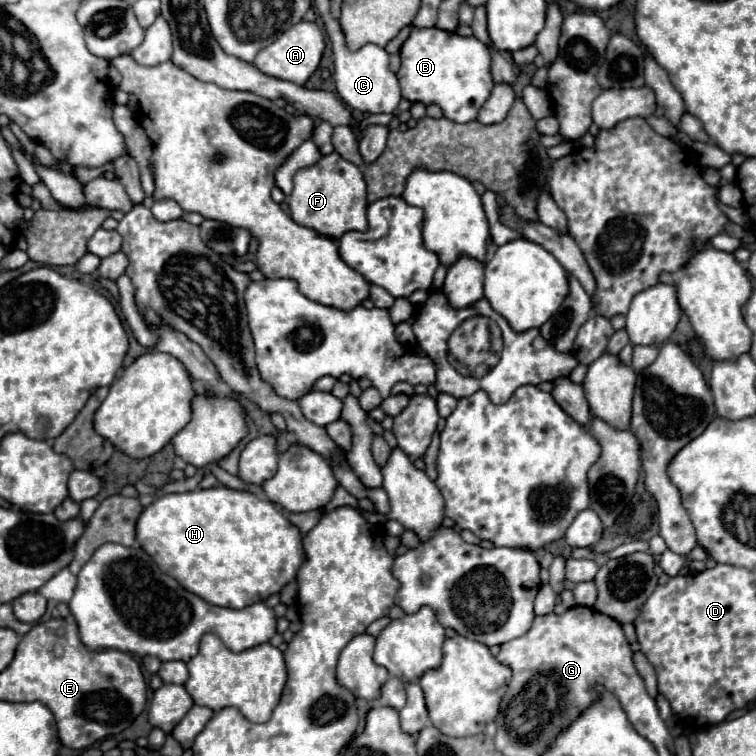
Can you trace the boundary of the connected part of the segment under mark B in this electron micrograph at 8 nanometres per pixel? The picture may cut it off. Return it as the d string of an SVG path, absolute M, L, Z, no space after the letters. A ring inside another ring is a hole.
M412 28L408 40L400 50L402 68L398 70L398 82L402 88L402 98L410 102L422 102L424 106L438 106L444 118L452 122L472 122L478 110L488 100L492 92L490 58L488 46L478 38L464 38L454 32L440 28Z

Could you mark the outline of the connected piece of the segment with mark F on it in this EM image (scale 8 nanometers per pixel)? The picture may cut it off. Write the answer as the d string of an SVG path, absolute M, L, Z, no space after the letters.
M332 152L322 156L312 168L298 170L294 176L294 190L288 196L290 216L296 224L316 230L328 238L340 238L350 230L366 230L366 184L362 172L352 162L344 160L340 154Z

